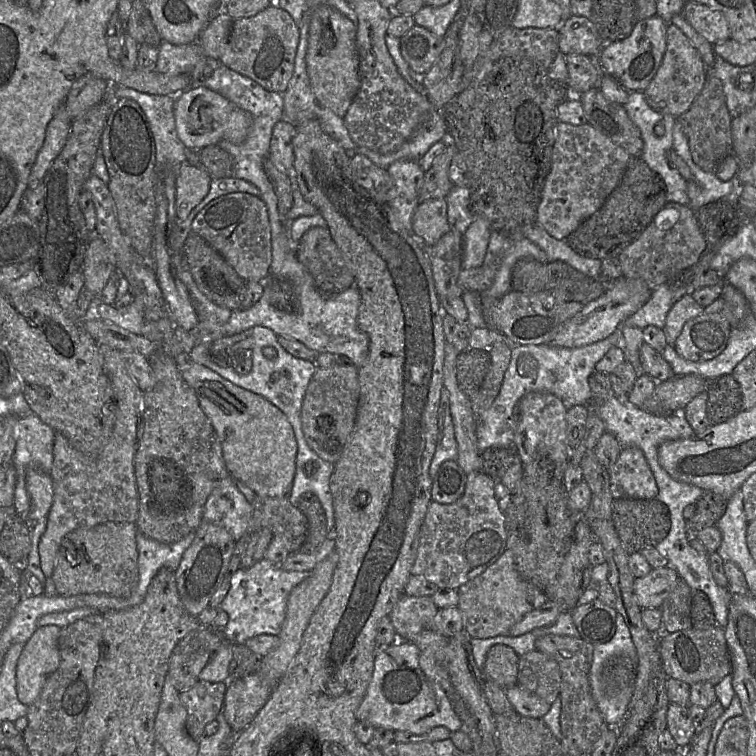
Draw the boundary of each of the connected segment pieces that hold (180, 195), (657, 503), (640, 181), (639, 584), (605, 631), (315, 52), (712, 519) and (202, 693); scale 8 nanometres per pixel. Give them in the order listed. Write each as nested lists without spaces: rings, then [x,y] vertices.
[[[184,164],[176,175],[176,217],[184,221],[191,210],[207,195],[211,183],[209,173],[200,165]]]
[[[614,499],[612,518],[617,536],[629,553],[657,546],[671,527],[669,507],[659,499]]]
[[[631,157],[621,182],[602,207],[584,220],[565,241],[581,256],[599,260],[615,258],[642,234],[666,205],[666,193],[666,184],[662,177],[642,157]]]
[[[671,567],[652,568],[644,577],[635,578],[634,593],[639,606],[644,608],[660,608],[680,578]]]
[[[597,597],[571,610],[579,637],[590,644],[607,642],[616,631],[617,612]]]
[[[319,5],[312,13],[306,65],[310,87],[317,102],[344,117],[360,88],[357,26],[338,9]]]
[[[704,491],[695,502],[696,511],[692,518],[686,520],[686,538],[688,541],[698,539],[697,533],[717,522],[725,514],[728,499],[716,492]]]
[[[198,681],[193,687],[180,693],[180,700],[187,711],[186,728],[192,739],[199,742],[203,737],[205,726],[216,720],[223,710],[228,682]]]

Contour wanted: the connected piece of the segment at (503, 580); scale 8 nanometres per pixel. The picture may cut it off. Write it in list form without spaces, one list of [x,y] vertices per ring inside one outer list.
[[[505,549],[502,555],[482,573],[459,586],[458,609],[463,626],[470,638],[492,638],[507,635],[510,628],[528,612],[548,599],[542,589],[520,575],[515,566],[514,554]]]

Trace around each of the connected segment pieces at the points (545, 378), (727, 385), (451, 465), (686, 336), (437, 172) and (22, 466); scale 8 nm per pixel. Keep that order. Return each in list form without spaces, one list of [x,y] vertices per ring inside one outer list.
[[[622,325],[607,338],[582,347],[558,347],[549,343],[539,345],[512,345],[511,359],[504,373],[499,393],[492,405],[476,420],[475,436],[479,451],[490,447],[513,446],[517,425],[517,410],[520,400],[529,392],[549,392],[572,407],[586,405],[593,398],[588,377],[606,352],[621,345]]]
[[[732,374],[709,380],[707,392],[707,412],[712,424],[726,422],[742,409],[742,391]]]
[[[454,460],[440,464],[432,478],[431,500],[440,504],[451,504],[463,494],[467,475]]]
[[[701,313],[688,320],[673,347],[684,359],[710,360],[726,348],[732,326],[720,313]]]
[[[447,141],[445,150],[439,155],[428,171],[424,173],[424,179],[419,194],[419,201],[427,201],[436,198],[445,198],[452,189],[448,171],[453,156],[458,152],[456,147]]]
[[[30,414],[17,418],[12,436],[15,441],[12,463],[16,471],[13,505],[17,513],[27,515],[31,502],[26,488],[26,470],[35,466],[50,473],[55,432],[38,416]]]

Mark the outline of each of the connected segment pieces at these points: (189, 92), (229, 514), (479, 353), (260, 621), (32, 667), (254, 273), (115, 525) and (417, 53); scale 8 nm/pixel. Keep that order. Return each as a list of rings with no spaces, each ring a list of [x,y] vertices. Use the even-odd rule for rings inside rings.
[[[204,86],[190,87],[175,97],[174,117],[179,139],[191,151],[217,145],[221,140],[243,143],[249,133],[251,117],[221,94]]]
[[[232,476],[224,479],[208,496],[203,521],[225,528],[235,541],[248,531],[252,504],[238,490]]]
[[[466,349],[455,361],[455,377],[459,389],[472,399],[479,390],[490,366],[488,350]]]
[[[265,558],[249,568],[238,568],[231,578],[231,585],[219,610],[227,613],[229,619],[221,629],[226,642],[244,644],[251,637],[260,634],[278,635],[286,616],[286,605],[290,591],[310,575],[311,571],[287,571],[279,564]]]
[[[57,625],[38,627],[25,643],[16,665],[16,692],[19,701],[31,705],[39,696],[47,677],[59,666],[58,638],[62,628]]]
[[[234,192],[216,198],[193,219],[191,232],[203,238],[247,281],[266,281],[272,263],[271,226],[260,196]]]
[[[109,521],[92,527],[80,527],[67,533],[60,543],[55,558],[52,579],[56,595],[129,596],[139,580],[137,532],[136,523]]]
[[[415,24],[400,38],[400,51],[412,71],[426,74],[439,56],[441,43],[442,38]]]

